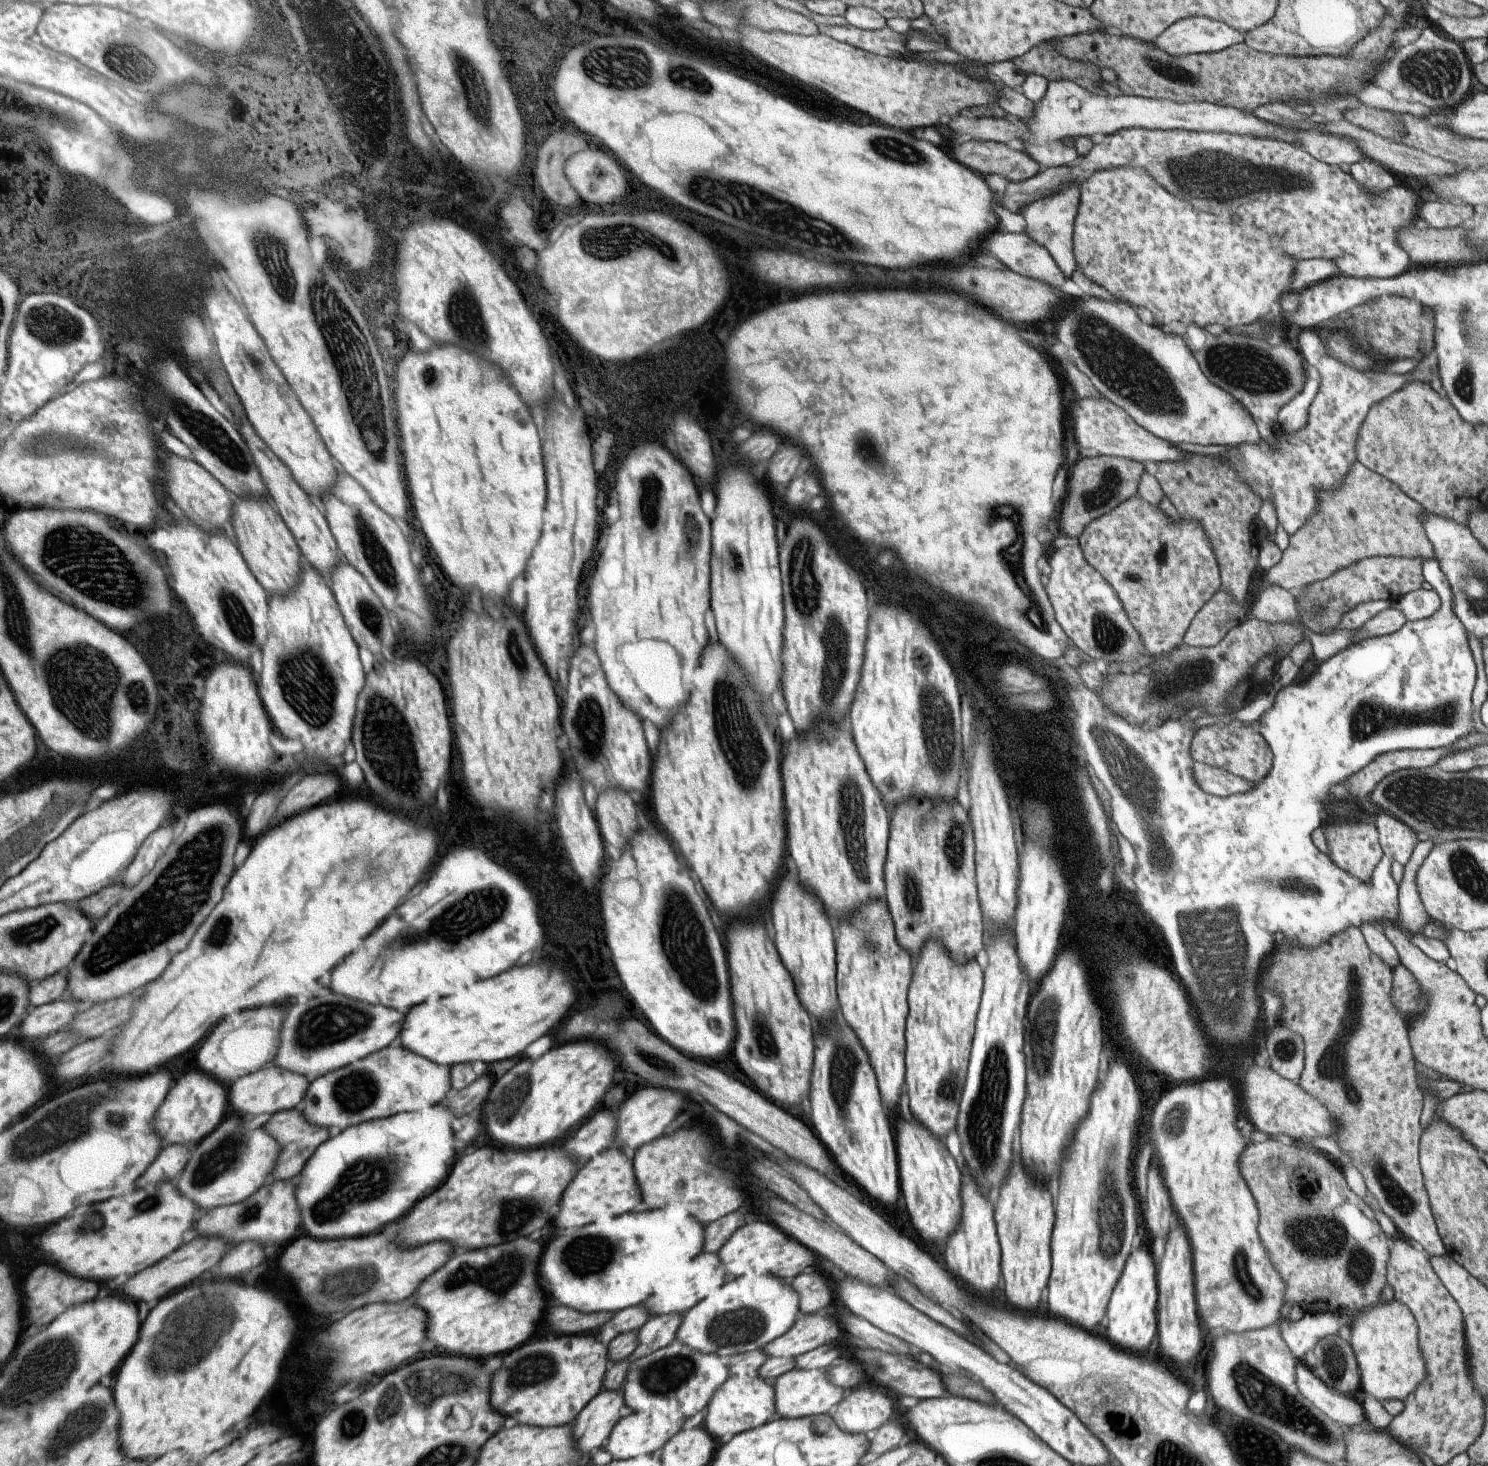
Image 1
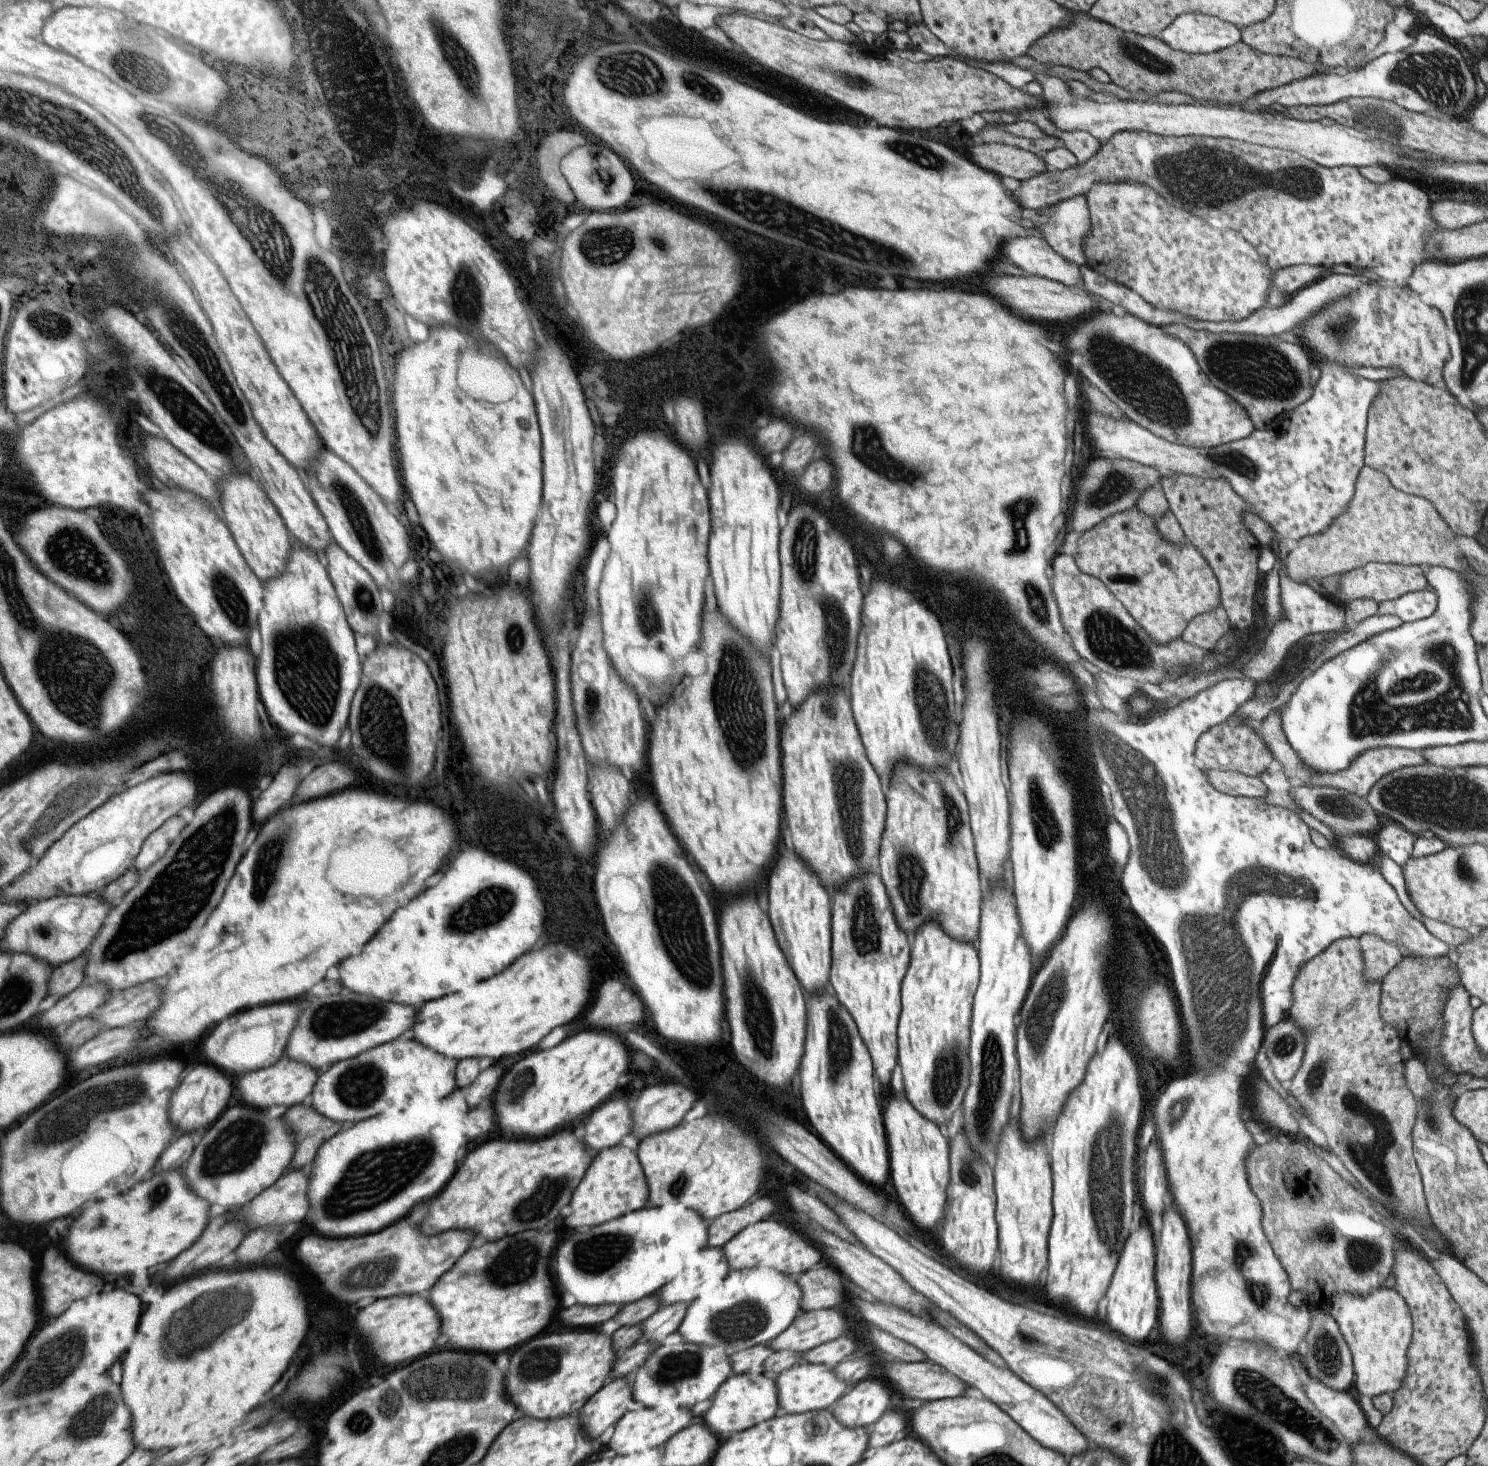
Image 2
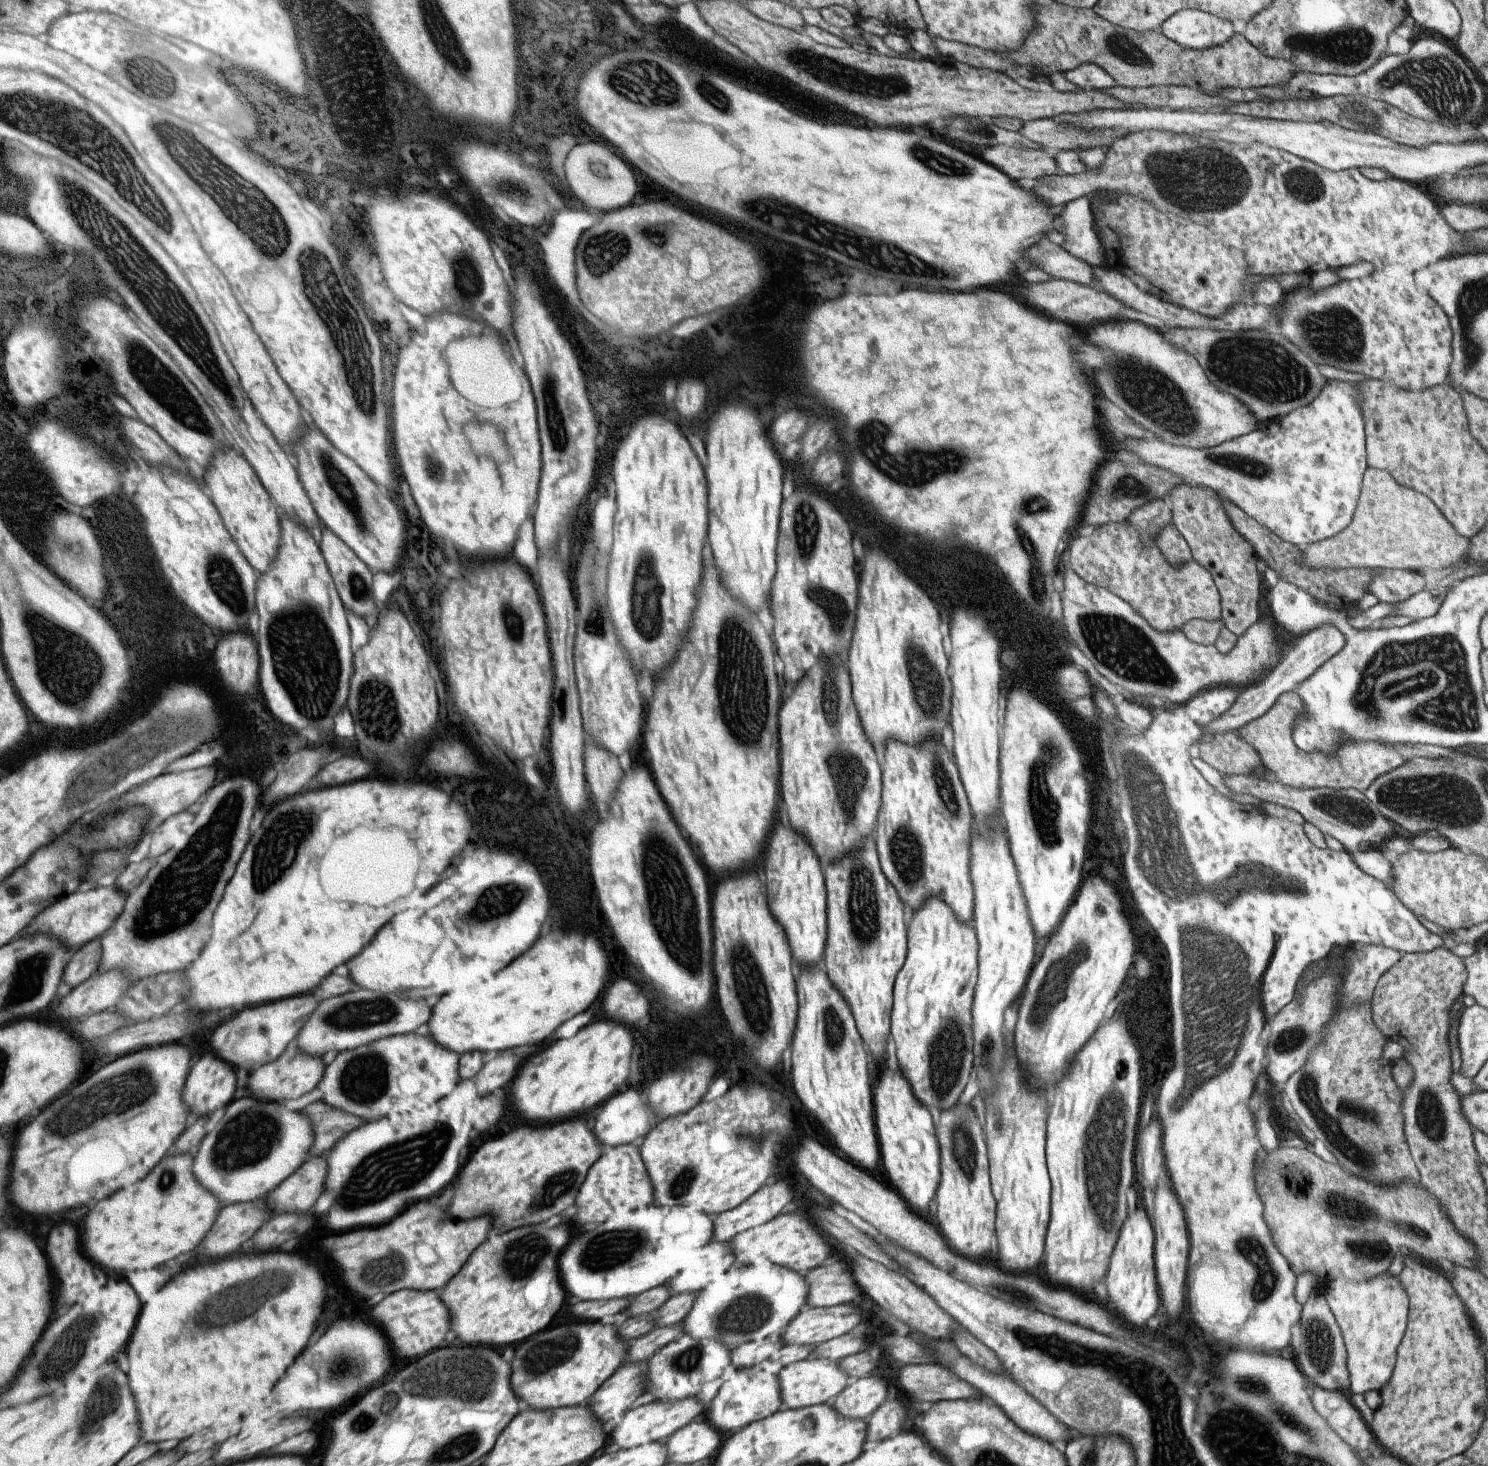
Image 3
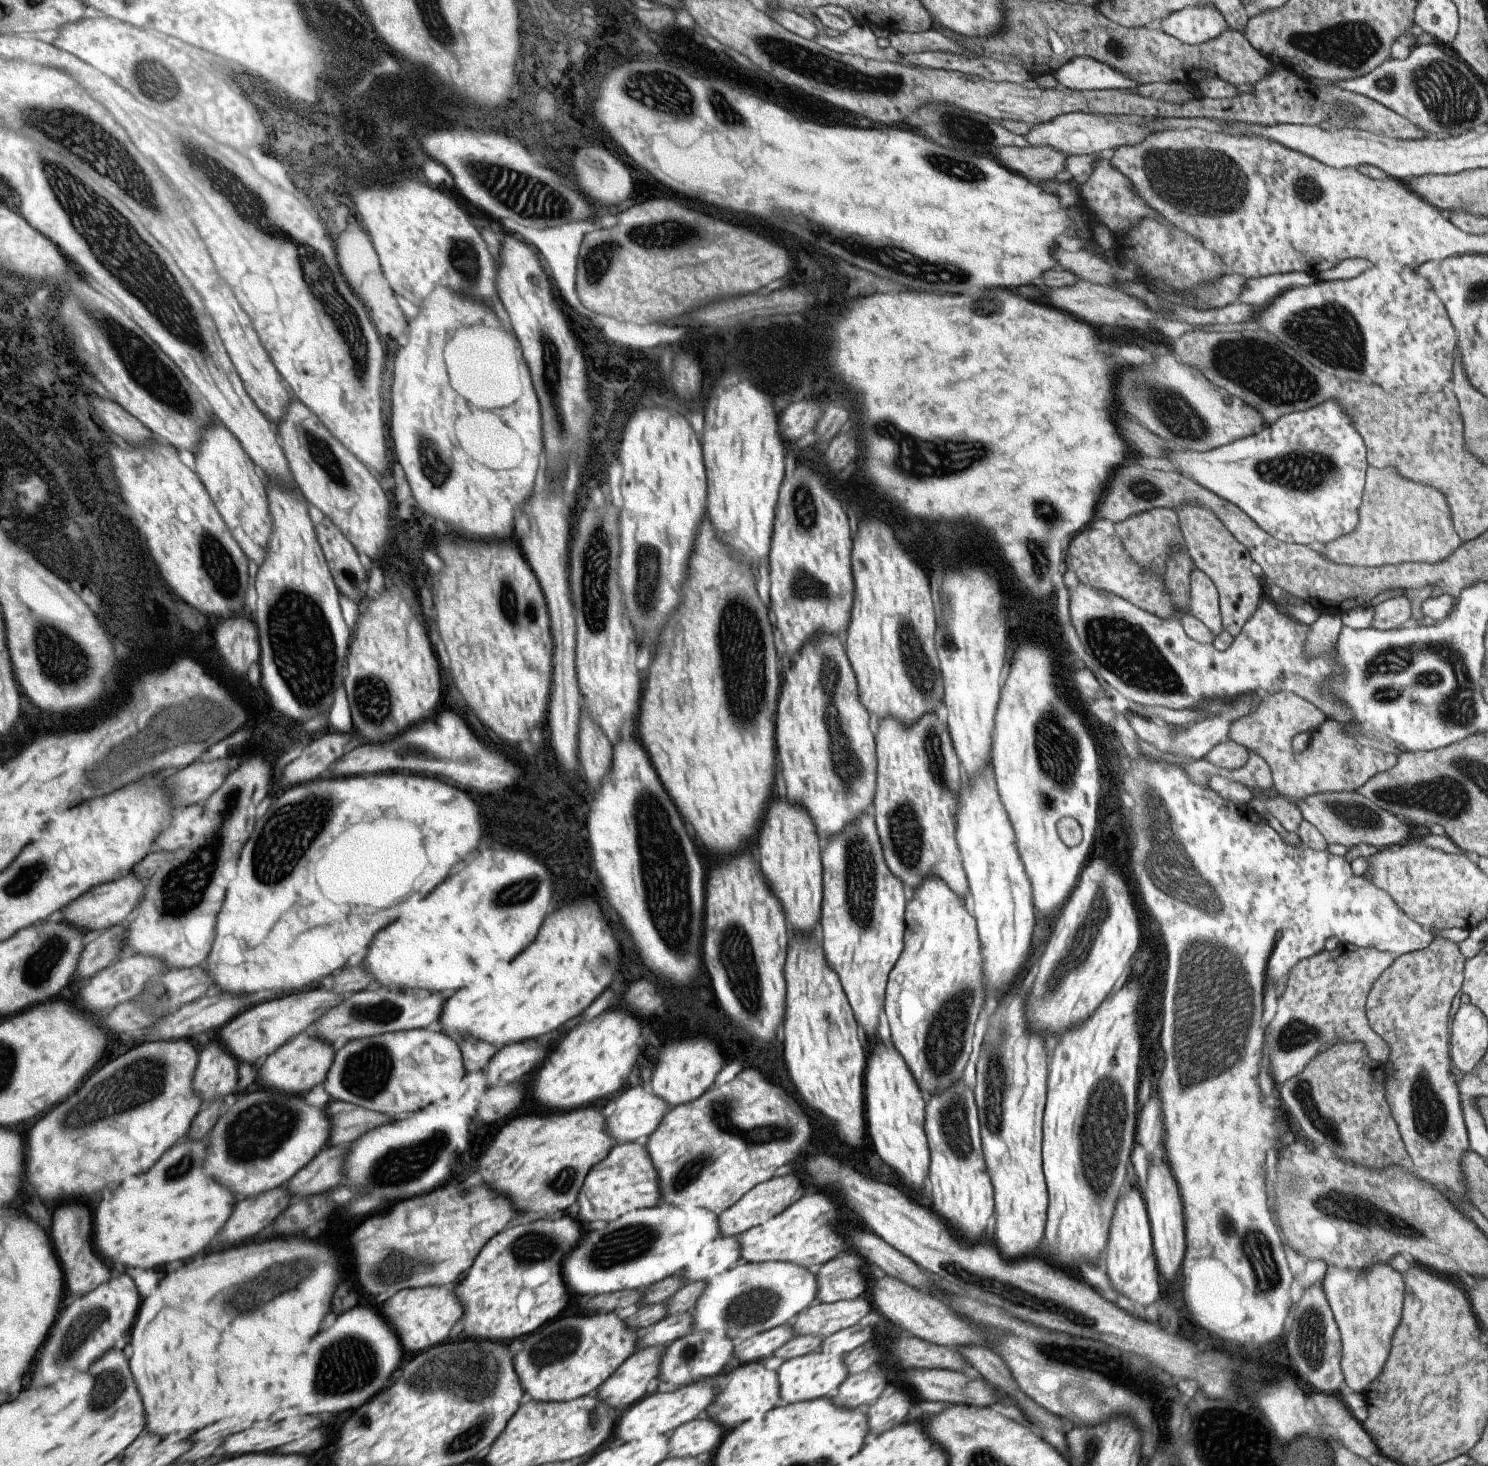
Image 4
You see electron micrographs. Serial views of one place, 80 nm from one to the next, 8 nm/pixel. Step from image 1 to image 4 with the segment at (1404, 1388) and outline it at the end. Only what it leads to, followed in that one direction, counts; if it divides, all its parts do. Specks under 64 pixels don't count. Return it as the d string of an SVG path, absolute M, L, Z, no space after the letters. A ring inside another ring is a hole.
M1373 1264L1361 1272L1327 1266L1320 1282L1339 1330L1341 1372L1345 1385L1353 1392L1363 1392L1383 1370L1391 1348L1391 1336L1403 1312L1404 1284L1401 1276L1389 1264Z

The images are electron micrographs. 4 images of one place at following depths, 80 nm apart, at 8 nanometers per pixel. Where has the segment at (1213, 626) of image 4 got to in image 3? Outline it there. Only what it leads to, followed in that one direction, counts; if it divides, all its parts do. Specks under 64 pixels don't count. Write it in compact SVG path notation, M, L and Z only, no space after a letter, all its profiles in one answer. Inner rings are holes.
M1107 523L1098 528L1081 527L1077 536L1071 536L1067 545L1069 551L1069 566L1071 570L1087 584L1097 585L1109 590L1115 596L1123 599L1138 615L1141 615L1152 629L1167 632L1181 629L1189 619L1204 621L1221 621L1220 596L1212 576L1197 561L1191 559L1187 564L1177 569L1169 566L1155 543L1143 543L1138 532L1123 523Z

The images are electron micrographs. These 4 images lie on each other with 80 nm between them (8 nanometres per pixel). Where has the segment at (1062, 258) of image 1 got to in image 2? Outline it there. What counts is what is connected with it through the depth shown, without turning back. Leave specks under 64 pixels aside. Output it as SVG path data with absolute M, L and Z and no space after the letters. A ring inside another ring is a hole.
M1084 196L1071 197L1070 199L1062 200L1049 209L1040 212L1047 214L1049 220L1043 225L1036 226L1043 233L1043 238L1046 243L1054 250L1057 251L1059 256L1065 260L1074 262L1078 265L1085 265L1087 259L1085 258L1084 248L1082 243L1090 232L1090 218L1086 200Z

